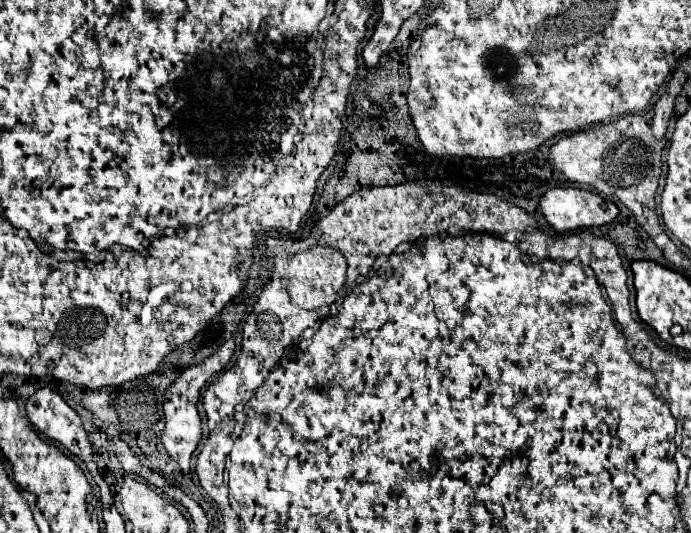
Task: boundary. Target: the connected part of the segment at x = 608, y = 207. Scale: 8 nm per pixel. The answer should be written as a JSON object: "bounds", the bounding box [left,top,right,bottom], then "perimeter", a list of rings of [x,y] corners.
{"bounds":[539,187,619,233],"perimeter":[[[577,187],[549,189],[541,197],[539,209],[555,233],[567,233],[581,227],[599,227],[611,223],[619,215],[613,201]]]}

